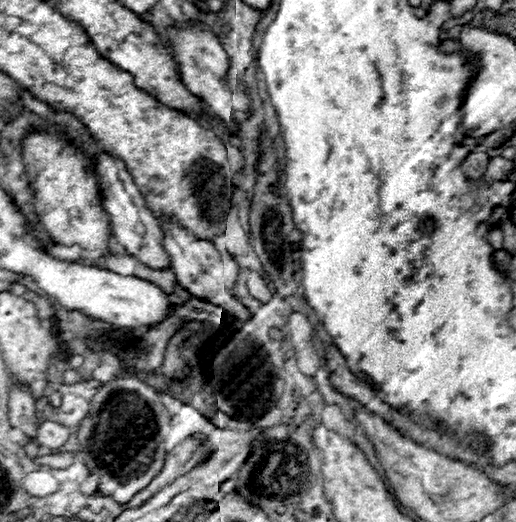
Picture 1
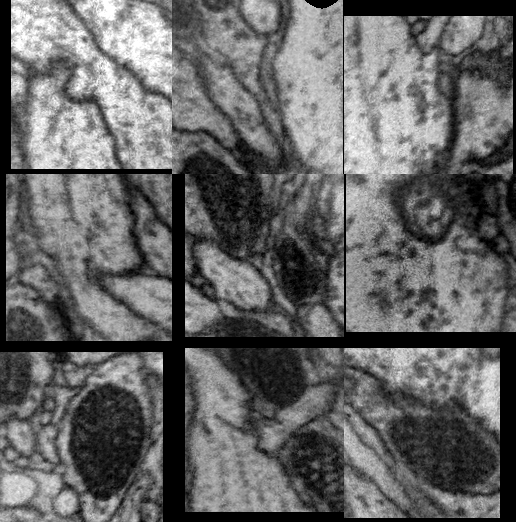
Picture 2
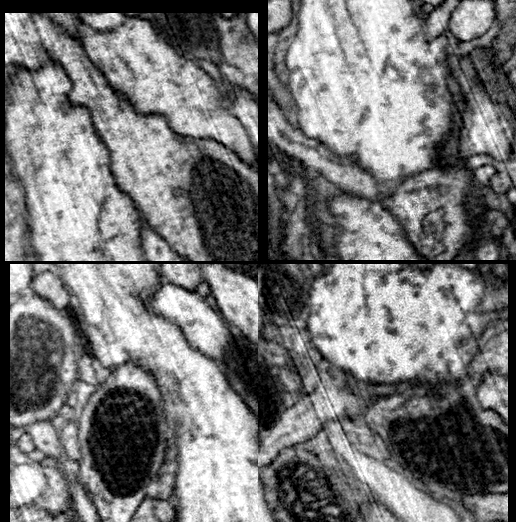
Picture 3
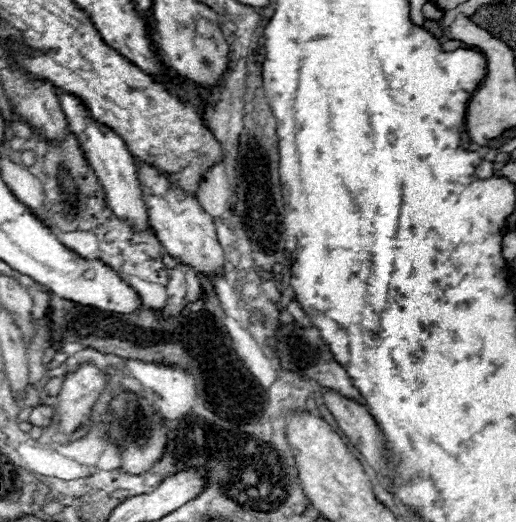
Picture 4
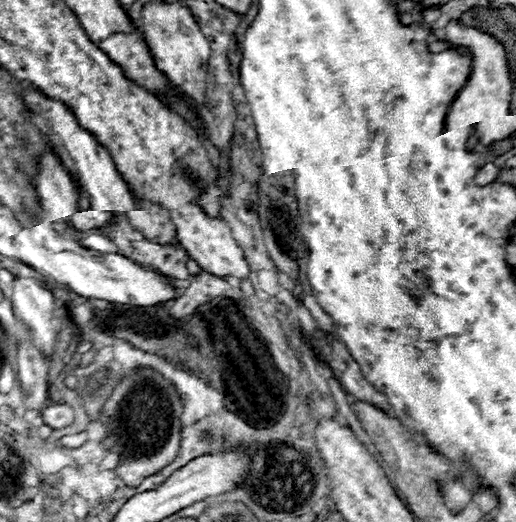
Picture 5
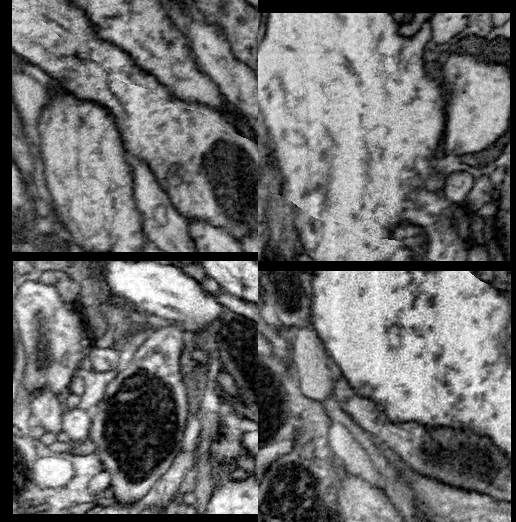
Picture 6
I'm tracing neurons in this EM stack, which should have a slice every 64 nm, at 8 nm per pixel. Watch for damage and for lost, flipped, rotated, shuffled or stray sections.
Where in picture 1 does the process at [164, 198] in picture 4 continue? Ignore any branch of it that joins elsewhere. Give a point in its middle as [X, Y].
[199, 267]

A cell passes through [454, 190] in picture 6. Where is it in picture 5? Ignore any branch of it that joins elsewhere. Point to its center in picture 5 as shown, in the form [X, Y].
[487, 175]

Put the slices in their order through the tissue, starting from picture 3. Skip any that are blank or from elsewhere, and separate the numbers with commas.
3, 2, 6, 1, 5, 4

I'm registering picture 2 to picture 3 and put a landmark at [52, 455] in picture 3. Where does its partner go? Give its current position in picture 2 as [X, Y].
[34, 463]

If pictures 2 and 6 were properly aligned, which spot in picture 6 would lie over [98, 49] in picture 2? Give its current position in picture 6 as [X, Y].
[91, 38]

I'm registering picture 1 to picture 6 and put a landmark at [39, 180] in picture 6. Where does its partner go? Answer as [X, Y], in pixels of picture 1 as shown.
[19, 194]

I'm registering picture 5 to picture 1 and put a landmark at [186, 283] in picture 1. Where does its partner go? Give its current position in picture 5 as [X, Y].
[205, 268]

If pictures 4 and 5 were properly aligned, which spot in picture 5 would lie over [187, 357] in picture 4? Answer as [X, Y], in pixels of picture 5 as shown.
[206, 346]

